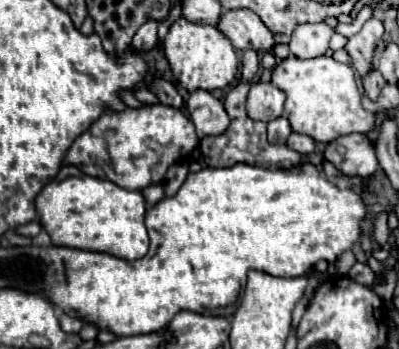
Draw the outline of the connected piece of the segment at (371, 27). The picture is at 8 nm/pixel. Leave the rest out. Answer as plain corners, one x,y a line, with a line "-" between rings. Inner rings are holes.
371,17
363,25
363,29
349,39
345,49
351,55
353,67
361,77
365,77
371,71
373,61
375,61
375,49
377,49
377,43
381,41
381,37
383,37
383,23
375,17

